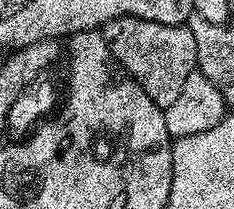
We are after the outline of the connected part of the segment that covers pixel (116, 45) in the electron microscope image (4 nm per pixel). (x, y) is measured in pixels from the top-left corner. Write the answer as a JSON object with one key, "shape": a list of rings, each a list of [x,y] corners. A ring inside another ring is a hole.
{"shape":[[[121,16],[104,25],[103,35],[117,63],[162,110],[175,102],[175,97],[183,90],[183,82],[187,82],[187,74],[198,71],[195,34],[191,34],[187,26]]]}

